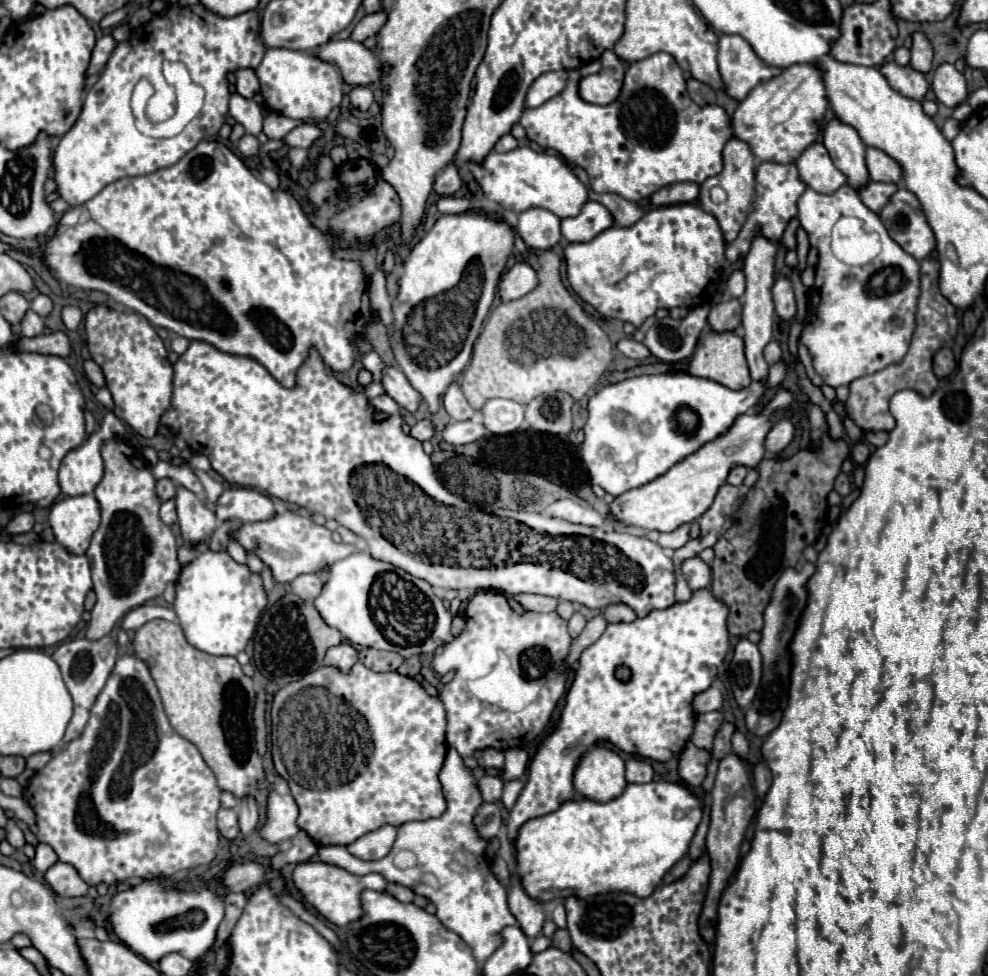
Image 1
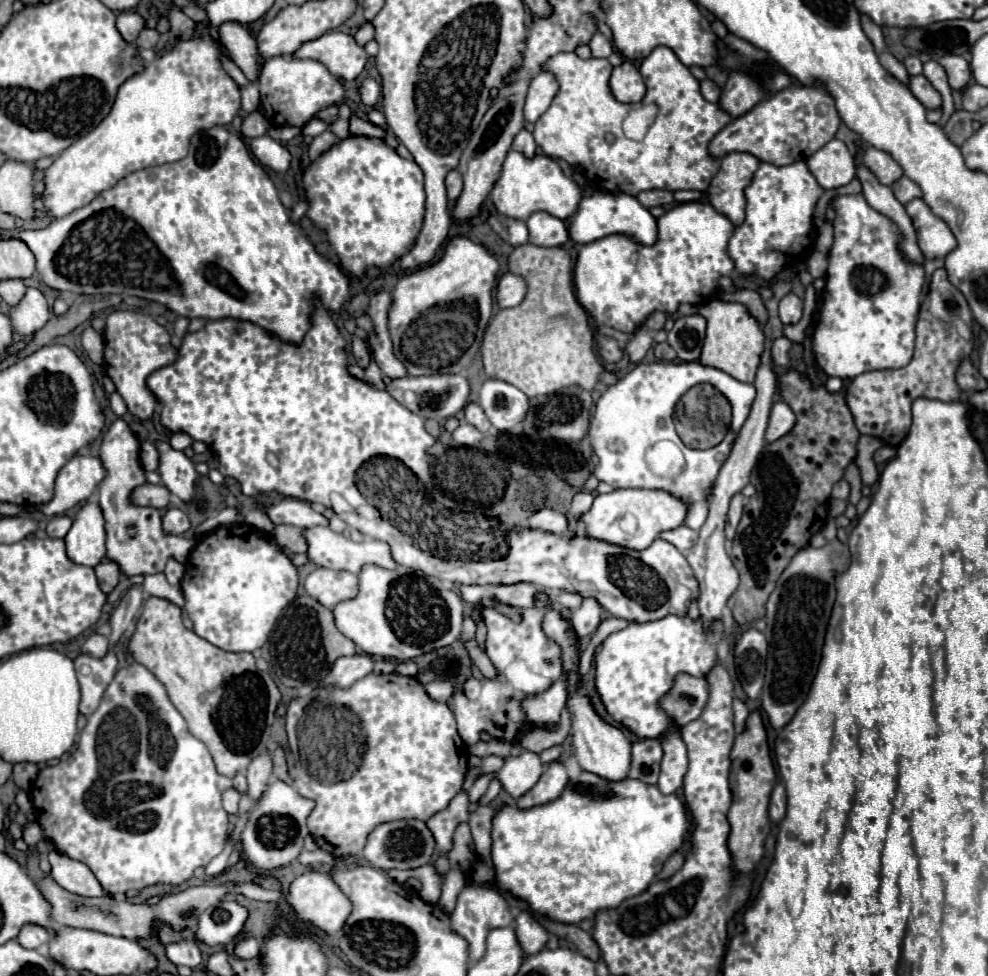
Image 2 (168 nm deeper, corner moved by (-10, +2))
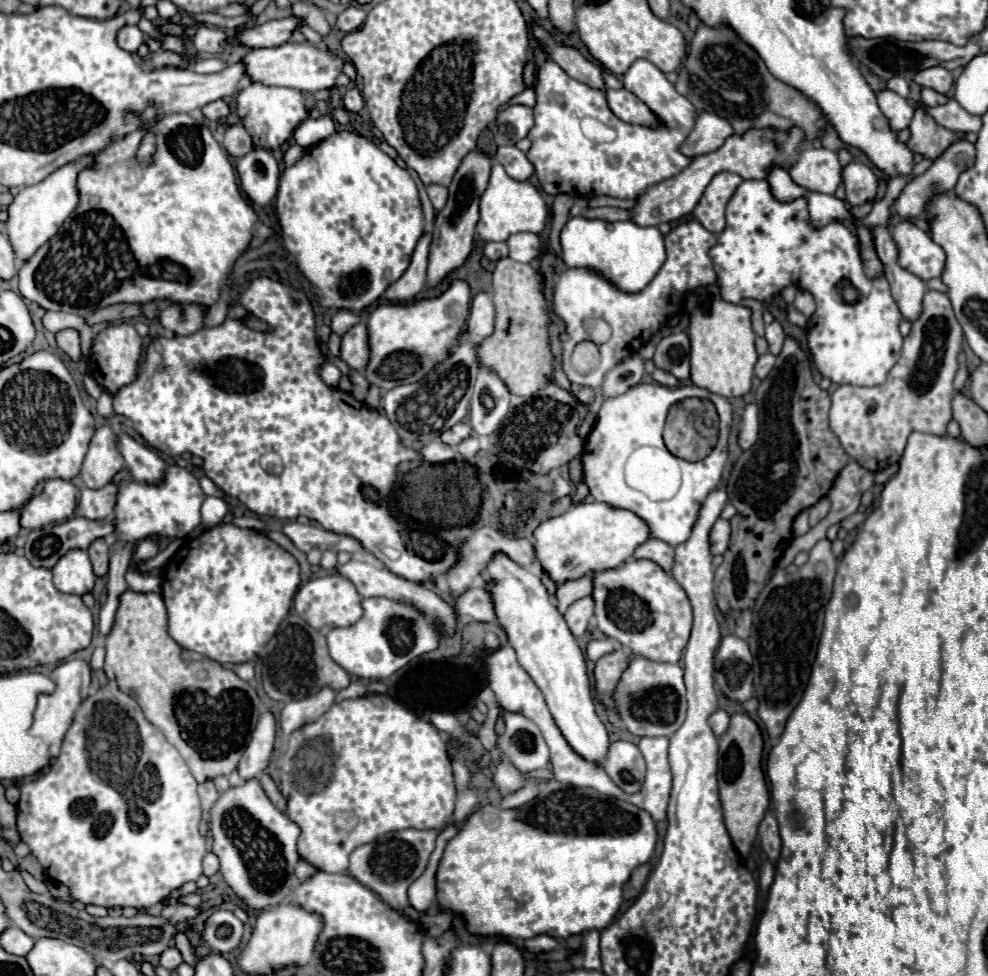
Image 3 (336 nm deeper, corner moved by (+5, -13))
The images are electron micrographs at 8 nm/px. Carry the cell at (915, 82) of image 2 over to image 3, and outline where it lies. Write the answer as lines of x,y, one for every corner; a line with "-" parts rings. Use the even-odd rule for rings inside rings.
916,109
908,129
910,129
910,139
906,147
912,153
920,153
932,161
936,161
952,143
964,139
964,133
950,131
938,125
924,109

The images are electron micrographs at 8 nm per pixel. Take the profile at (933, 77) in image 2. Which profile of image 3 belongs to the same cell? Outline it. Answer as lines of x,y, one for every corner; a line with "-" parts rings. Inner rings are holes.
922,89
920,99
922,99
926,105
934,107
934,105
942,105
942,103
946,103
946,101
948,101
948,95
942,95
942,93
932,91
932,89

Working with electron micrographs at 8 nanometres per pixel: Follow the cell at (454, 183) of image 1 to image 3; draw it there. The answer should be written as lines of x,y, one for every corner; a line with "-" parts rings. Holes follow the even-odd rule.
428,185
426,187
426,193
434,205
436,211
440,211
444,205
446,205
446,199
448,199
448,189
444,185

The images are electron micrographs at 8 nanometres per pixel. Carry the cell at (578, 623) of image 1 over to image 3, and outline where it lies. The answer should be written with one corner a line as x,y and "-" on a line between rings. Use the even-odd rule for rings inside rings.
588,595
588,597
582,597
582,599
574,601
568,607
568,611
564,613
564,619
566,619
570,631
578,637
586,631
588,621
590,621
592,615
594,615
594,599

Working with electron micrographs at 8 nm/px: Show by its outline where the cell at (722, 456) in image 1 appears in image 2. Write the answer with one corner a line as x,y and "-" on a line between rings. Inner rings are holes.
613,490
611,494
597,494
589,512
583,514
587,534
599,540
607,540
625,548
643,550
647,548
657,534
665,530
675,530
685,524
689,504
665,490

